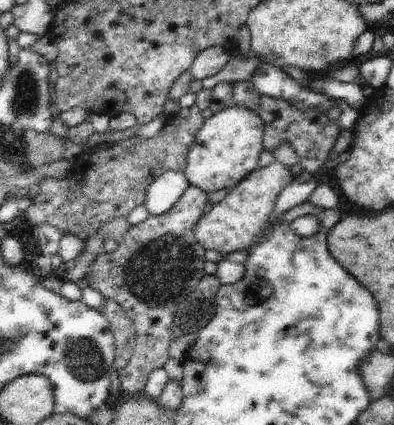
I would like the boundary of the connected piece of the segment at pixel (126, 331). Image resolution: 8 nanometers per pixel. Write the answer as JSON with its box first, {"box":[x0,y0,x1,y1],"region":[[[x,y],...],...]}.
{"box":[103,299,139,372],"region":[[[108,299],[103,313],[112,322],[112,330],[115,330],[117,348],[115,370],[120,372],[135,357],[136,345],[139,340],[138,329],[135,327],[131,315],[121,304],[118,304],[117,300]]]}

